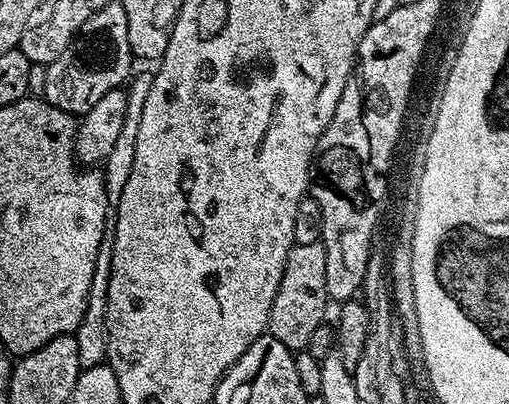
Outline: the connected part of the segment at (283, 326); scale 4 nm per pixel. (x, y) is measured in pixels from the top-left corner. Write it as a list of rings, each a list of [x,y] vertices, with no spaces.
[[[320,241],[302,243],[301,245],[293,244],[292,249],[288,252],[288,258],[282,271],[282,279],[278,283],[278,291],[274,295],[274,303],[270,307],[267,332],[274,339],[278,339],[278,343],[282,343],[290,350],[307,350],[311,335],[320,324],[326,321],[324,312],[327,311],[328,305],[330,306],[330,298],[326,291],[327,258],[328,252],[324,250],[323,244]]]

